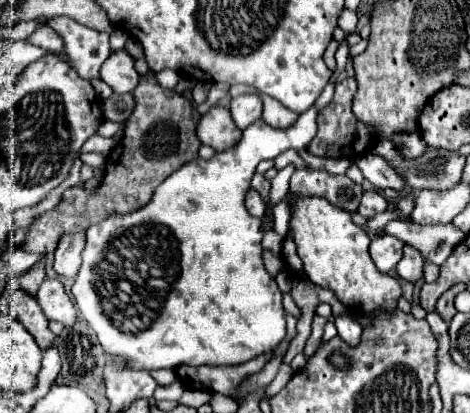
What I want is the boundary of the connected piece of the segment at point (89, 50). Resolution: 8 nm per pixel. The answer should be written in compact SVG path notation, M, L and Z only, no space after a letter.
M68 16L50 18L48 26L54 28L64 40L64 54L70 66L84 80L100 78L100 68L110 56L108 34L86 28Z

